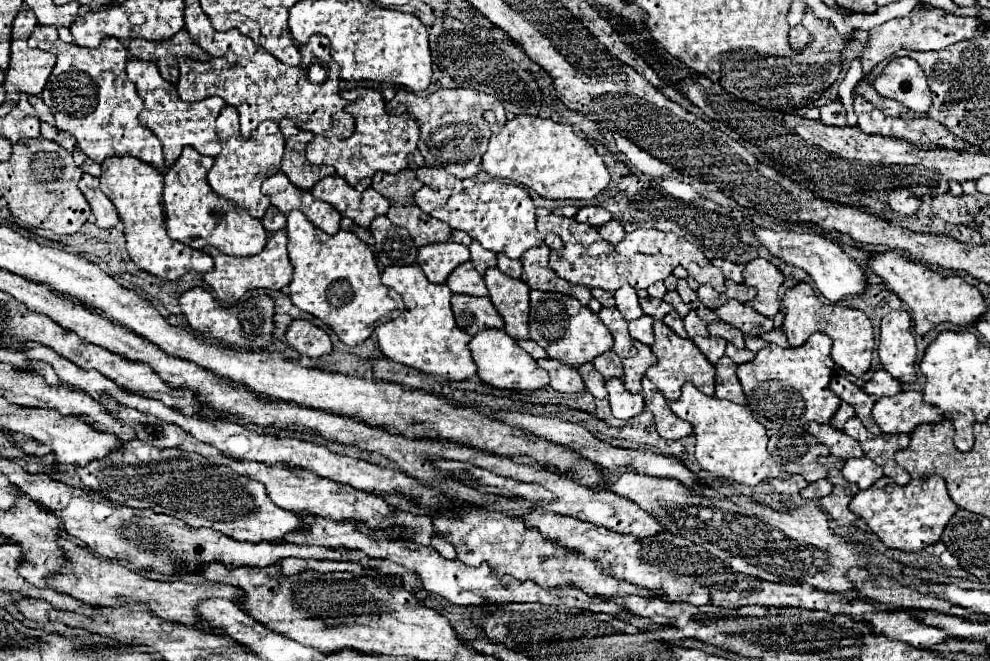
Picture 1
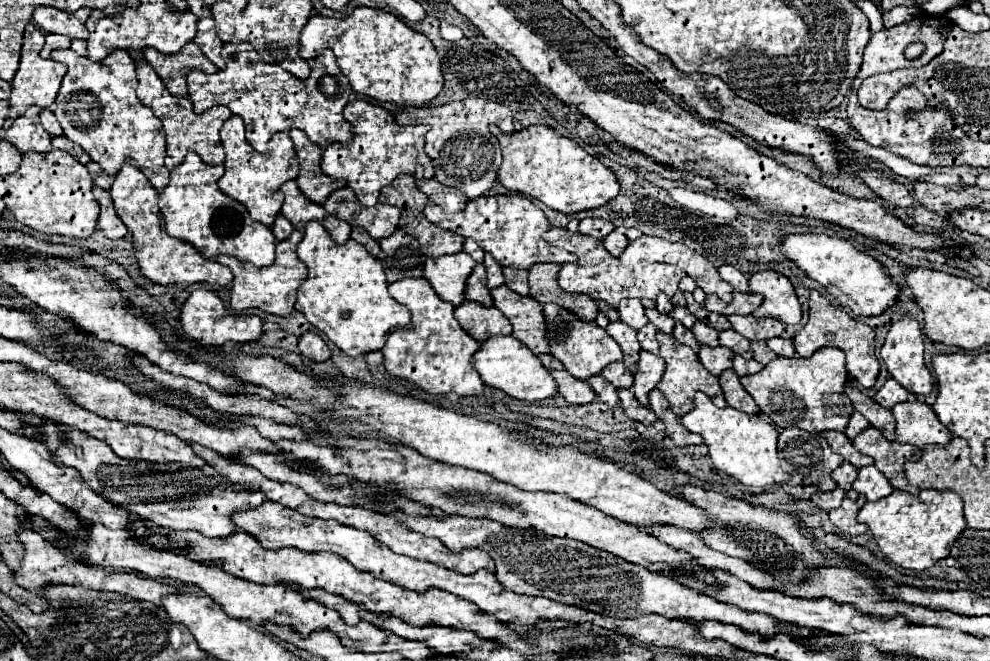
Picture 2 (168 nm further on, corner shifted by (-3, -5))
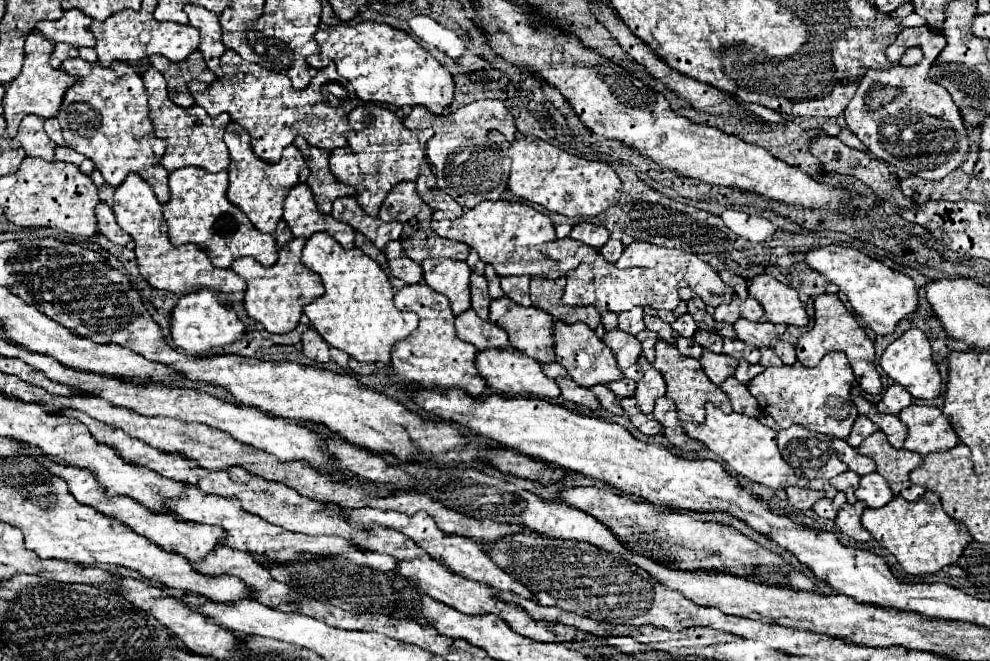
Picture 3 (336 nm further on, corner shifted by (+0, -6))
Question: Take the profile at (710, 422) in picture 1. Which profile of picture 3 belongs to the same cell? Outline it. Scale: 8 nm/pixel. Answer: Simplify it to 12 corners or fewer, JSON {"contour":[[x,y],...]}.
{"contour":[[707,406],[685,432],[739,476],[805,486],[781,458],[777,432]]}

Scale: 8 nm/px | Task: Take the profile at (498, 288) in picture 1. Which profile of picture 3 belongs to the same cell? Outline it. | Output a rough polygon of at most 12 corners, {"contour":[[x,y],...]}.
{"contour":[[503,296],[491,302],[489,322],[513,348],[555,362],[555,320],[535,306]]}

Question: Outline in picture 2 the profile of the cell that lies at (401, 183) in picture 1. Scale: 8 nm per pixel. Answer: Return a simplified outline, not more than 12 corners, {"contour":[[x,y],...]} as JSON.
{"contour":[[414,175],[380,191],[380,203],[400,209],[400,229],[416,237],[428,257],[462,251],[464,237],[432,225],[428,197]]}

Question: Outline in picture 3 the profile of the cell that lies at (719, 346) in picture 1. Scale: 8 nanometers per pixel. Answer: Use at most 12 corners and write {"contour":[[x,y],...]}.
{"contour":[[703,352],[701,366],[713,384],[735,374],[739,360]]}

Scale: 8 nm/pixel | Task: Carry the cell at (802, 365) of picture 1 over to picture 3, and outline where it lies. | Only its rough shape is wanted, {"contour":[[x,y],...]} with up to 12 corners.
{"contour":[[847,356],[765,368],[747,388],[779,428],[845,440]]}

